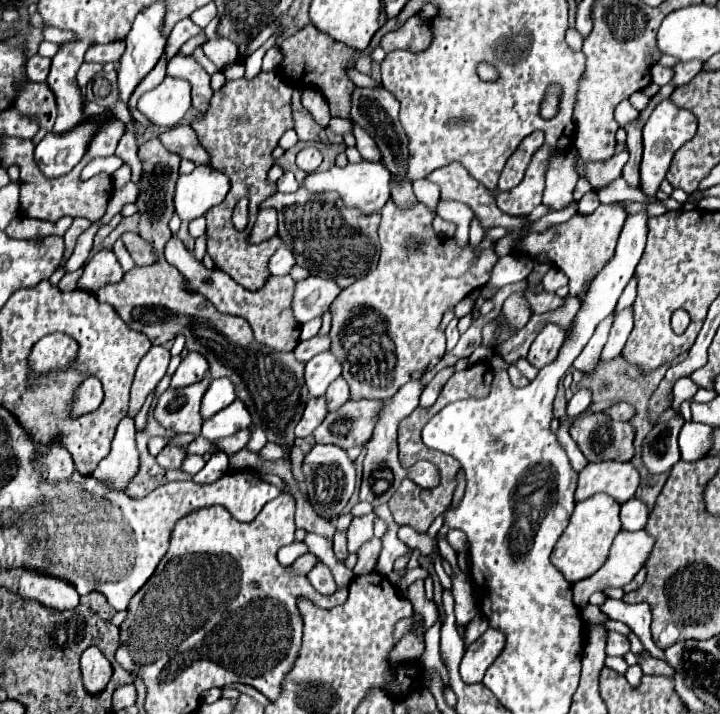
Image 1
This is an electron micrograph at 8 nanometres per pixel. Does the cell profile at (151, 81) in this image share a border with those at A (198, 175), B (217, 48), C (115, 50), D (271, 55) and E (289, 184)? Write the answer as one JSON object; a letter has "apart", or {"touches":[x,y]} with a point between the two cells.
{"A":"apart","B":"apart","C":"apart","D":"apart","E":"apart"}

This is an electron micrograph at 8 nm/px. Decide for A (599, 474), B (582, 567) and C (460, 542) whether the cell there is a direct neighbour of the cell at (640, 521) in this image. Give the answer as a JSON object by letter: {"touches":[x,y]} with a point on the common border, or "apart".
{"A":{"touches":[627,500]},"B":{"touches":[619,517]},"C":"apart"}

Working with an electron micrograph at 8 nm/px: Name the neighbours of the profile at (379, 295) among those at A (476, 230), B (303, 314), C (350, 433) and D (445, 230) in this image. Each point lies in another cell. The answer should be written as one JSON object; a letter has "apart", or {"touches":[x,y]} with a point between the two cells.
{"A":{"touches":[478,243]},"B":{"touches":[335,299]},"C":{"touches":[368,398]},"D":{"touches":[437,233]}}

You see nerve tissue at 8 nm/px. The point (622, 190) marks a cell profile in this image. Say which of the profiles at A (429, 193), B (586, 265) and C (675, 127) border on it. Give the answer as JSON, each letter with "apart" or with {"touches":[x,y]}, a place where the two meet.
{"A":"apart","B":{"touches":[610,203]},"C":{"touches":[644,194]}}

